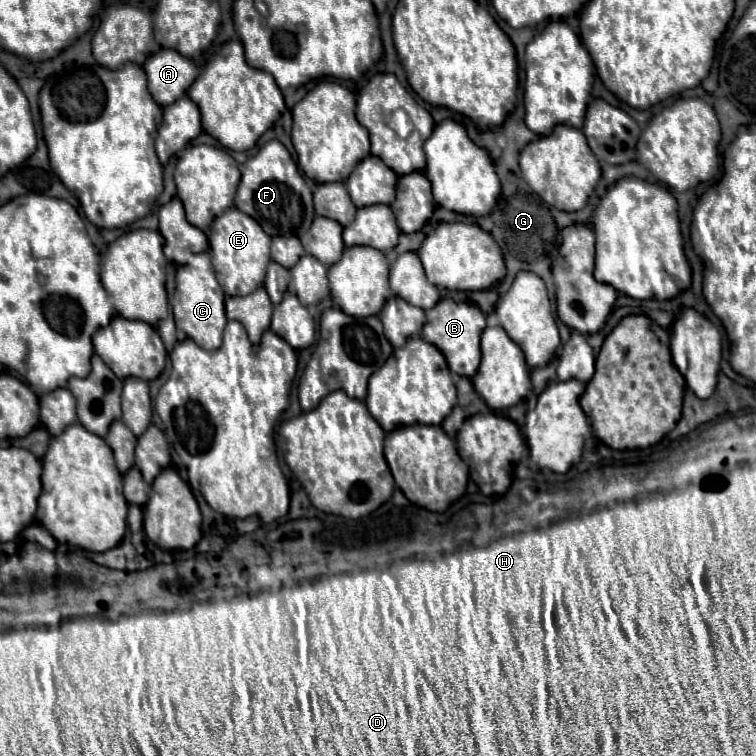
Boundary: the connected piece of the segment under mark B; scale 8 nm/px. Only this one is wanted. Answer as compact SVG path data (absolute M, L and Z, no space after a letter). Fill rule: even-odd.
M440 300L430 312L426 312L426 318L428 322L424 324L422 338L434 344L446 356L446 362L454 374L472 378L480 364L480 336L486 328L484 312L470 302Z

